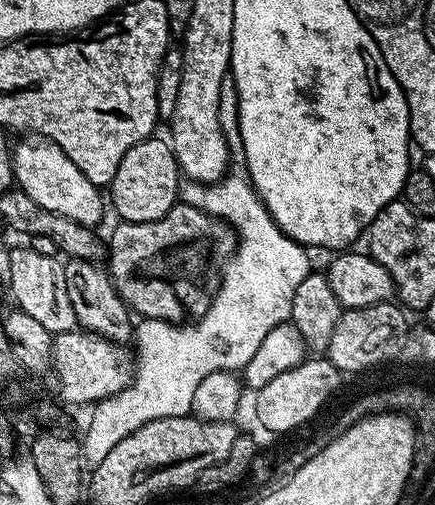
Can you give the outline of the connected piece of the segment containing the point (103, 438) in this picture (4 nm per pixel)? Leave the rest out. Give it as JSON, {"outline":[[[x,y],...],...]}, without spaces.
{"outline":[[[227,175],[213,183],[190,181],[181,186],[180,197],[185,204],[203,209],[236,231],[238,242],[234,255],[226,262],[218,293],[203,317],[193,323],[149,319],[137,322],[137,336],[139,333],[146,337],[146,353],[136,357],[130,384],[115,397],[101,401],[86,434],[80,437],[85,460],[91,466],[98,465],[120,439],[144,427],[144,423],[187,416],[196,386],[209,373],[221,369],[242,371],[260,349],[264,337],[277,325],[289,322],[296,287],[312,272],[311,254],[280,231],[245,176]]]}

